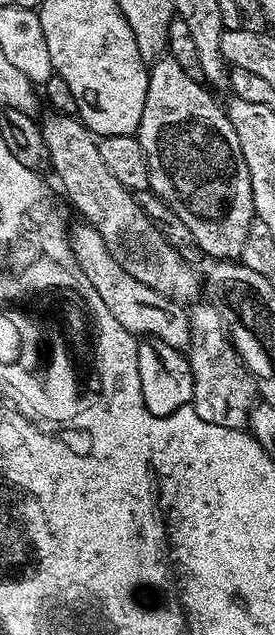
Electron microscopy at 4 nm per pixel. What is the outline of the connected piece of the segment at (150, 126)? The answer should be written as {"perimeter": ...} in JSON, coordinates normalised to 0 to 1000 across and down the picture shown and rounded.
{"perimeter":[[[618,87],[571,91],[542,102],[535,142],[527,143],[527,175],[513,175],[513,194],[498,214],[513,225],[513,238],[527,238],[527,250],[542,263],[545,302],[560,304],[567,310],[582,310],[629,332],[629,339],[644,339],[644,345],[658,345],[658,351],[673,351],[673,357],[687,357],[687,364],[702,364],[702,376],[716,376],[731,395],[756,406],[767,405],[782,411],[847,411],[880,406],[891,376],[905,370],[905,357],[935,346],[920,326],[920,294],[905,282],[905,263],[891,257],[891,244],[876,238],[876,219],[862,219],[862,206],[836,187],[825,186],[822,170],[807,164],[782,165],[782,153],[764,145],[778,146],[735,126],[673,118],[673,112],[658,112],[644,93],[629,93]]]}

